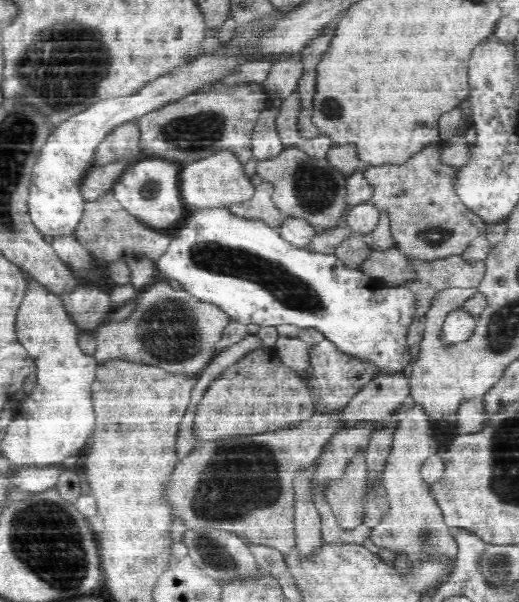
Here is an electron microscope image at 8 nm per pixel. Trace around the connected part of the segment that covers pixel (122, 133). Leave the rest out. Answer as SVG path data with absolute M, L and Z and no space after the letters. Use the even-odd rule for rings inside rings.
M136 120L114 127L97 148L96 165L100 166L114 159L130 156L138 150L140 139L140 125Z

